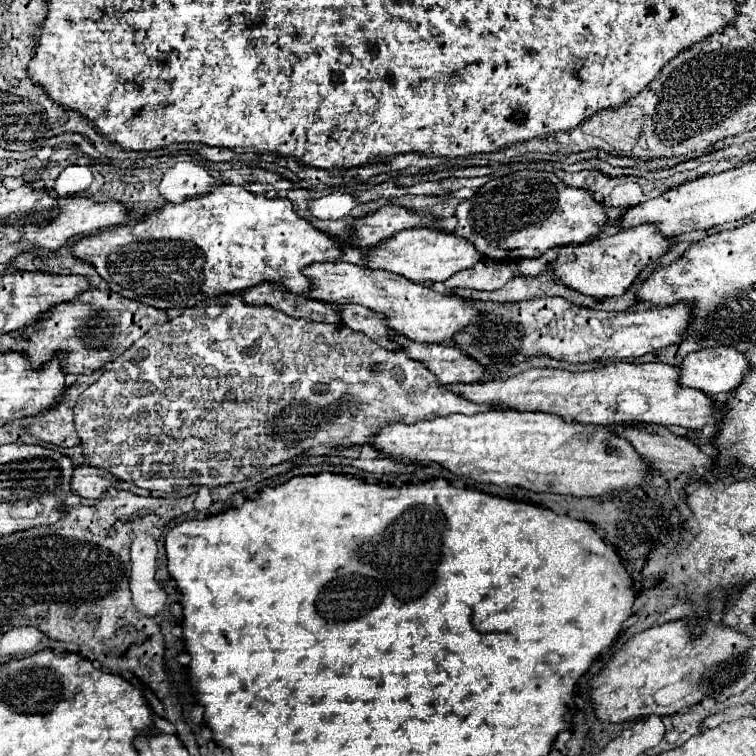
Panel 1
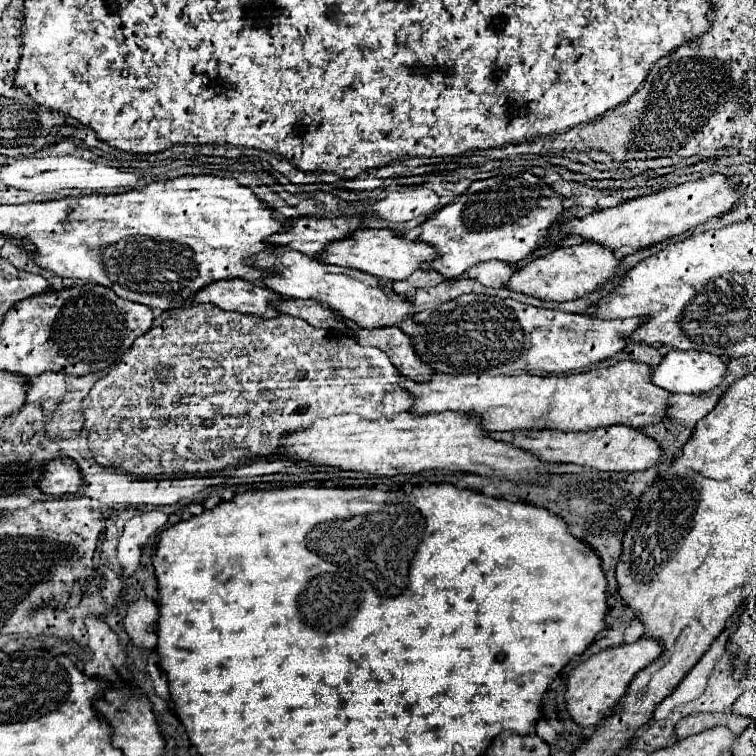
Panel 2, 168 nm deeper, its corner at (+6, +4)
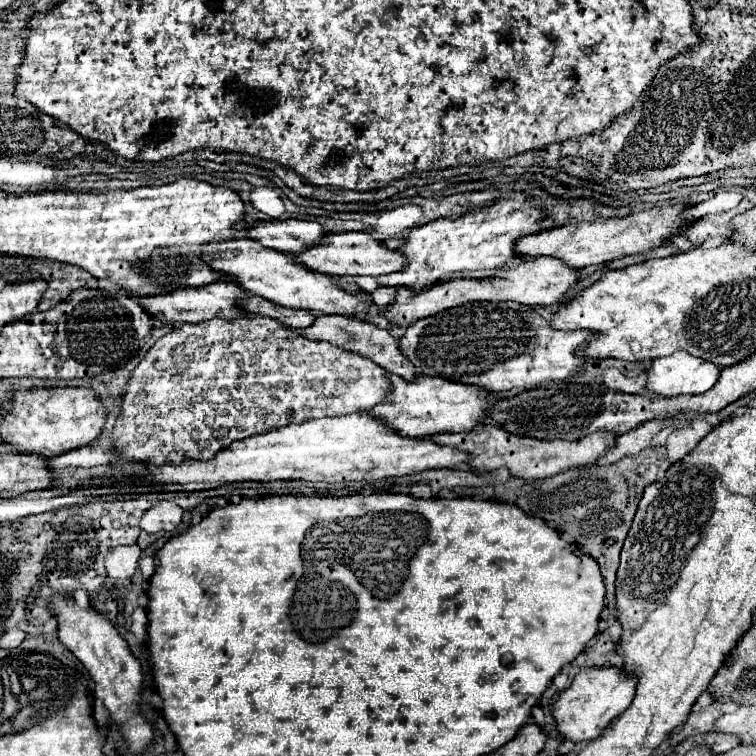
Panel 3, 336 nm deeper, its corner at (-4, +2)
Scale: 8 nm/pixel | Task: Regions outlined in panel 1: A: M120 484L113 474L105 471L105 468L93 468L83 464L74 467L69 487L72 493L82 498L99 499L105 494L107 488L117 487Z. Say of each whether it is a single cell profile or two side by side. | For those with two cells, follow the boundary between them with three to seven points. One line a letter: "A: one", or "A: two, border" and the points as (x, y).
A: one

